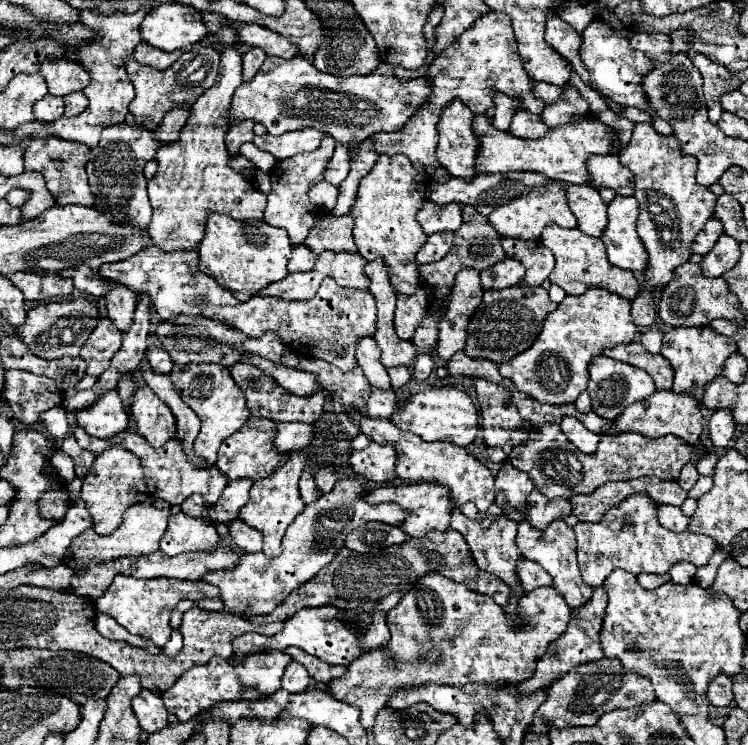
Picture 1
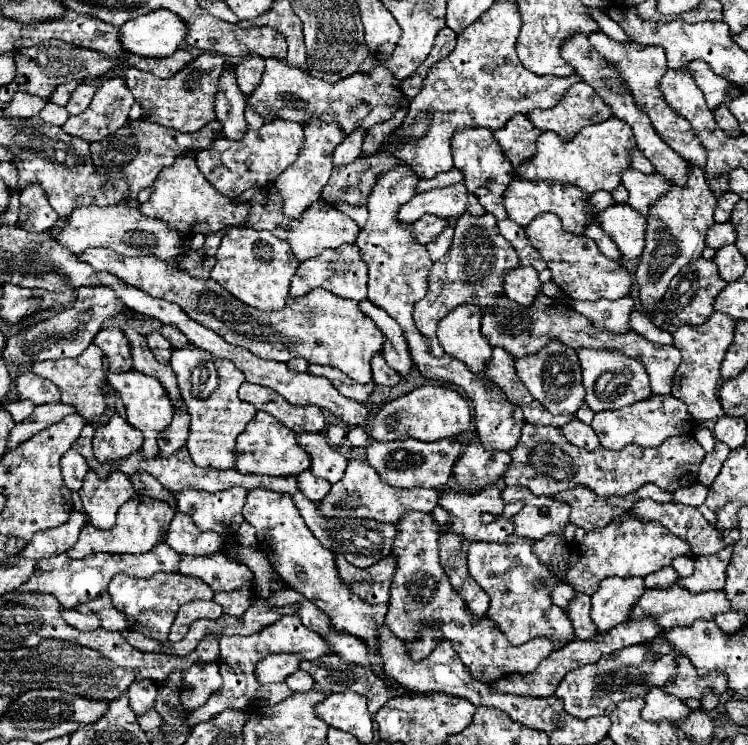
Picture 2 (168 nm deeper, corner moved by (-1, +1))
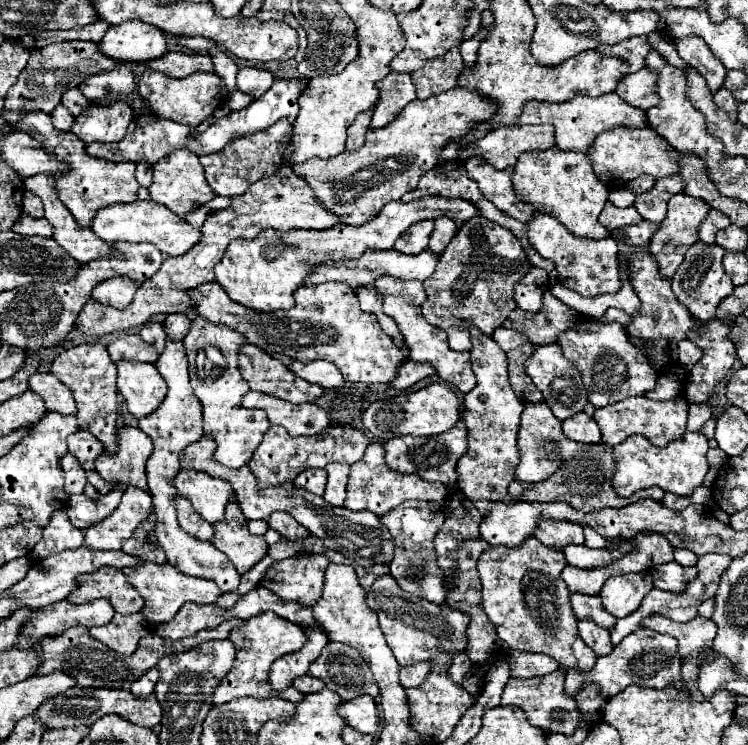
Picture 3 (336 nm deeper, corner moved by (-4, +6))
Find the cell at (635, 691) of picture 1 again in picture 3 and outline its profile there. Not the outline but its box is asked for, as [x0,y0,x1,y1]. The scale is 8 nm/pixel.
[566,628,680,698]

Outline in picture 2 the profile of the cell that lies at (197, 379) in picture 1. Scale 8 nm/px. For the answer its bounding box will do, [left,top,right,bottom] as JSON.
[169,345,257,469]

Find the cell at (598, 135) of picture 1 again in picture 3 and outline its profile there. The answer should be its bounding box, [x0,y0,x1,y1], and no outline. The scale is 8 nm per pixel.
[588,128,680,190]

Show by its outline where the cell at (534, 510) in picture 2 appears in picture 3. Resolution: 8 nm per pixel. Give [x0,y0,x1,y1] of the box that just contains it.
[536,520,584,550]

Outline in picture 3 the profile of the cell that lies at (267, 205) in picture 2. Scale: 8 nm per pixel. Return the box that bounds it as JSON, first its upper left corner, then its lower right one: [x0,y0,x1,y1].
[76,166,340,340]

